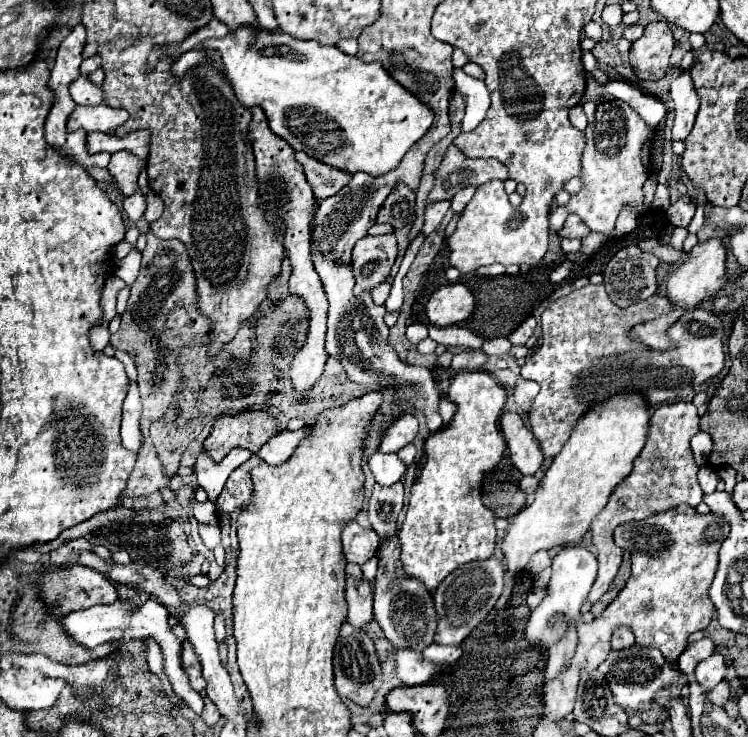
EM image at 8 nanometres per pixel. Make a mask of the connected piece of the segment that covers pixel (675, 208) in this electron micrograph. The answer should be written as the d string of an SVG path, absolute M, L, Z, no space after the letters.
M680 199L678 203L672 203L668 207L666 215L674 227L688 227L696 213L696 207L698 207L696 199Z

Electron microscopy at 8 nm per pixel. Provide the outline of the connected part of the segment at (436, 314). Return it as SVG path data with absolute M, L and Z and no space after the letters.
M460 283L440 287L432 293L426 313L431 324L440 327L457 324L472 315L472 293Z

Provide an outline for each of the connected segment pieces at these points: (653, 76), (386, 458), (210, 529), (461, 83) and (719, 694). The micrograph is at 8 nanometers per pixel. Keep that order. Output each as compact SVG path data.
M668 23L646 25L644 35L632 43L630 65L638 79L658 81L668 69L668 59L674 49L674 37Z
M374 453L370 457L370 469L374 473L376 483L380 483L380 485L392 485L392 483L400 481L400 477L406 471L406 465L398 459L398 455Z
M200 525L200 537L206 543L206 547L214 549L220 543L220 529L218 529L218 525Z
M462 68L454 70L455 90L466 95L466 113L462 119L462 131L474 131L484 119L490 107L490 95L484 81L468 77Z
M724 679L720 685L716 685L712 691L710 691L710 701L714 703L714 705L724 705L728 699L730 699L730 689L732 689L732 685L730 685L730 681L728 679Z

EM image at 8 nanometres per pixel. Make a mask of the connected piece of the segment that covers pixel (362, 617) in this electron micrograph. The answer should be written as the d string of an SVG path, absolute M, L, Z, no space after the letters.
M346 577L346 603L348 603L348 623L364 627L372 619L372 585L368 581L356 581Z

